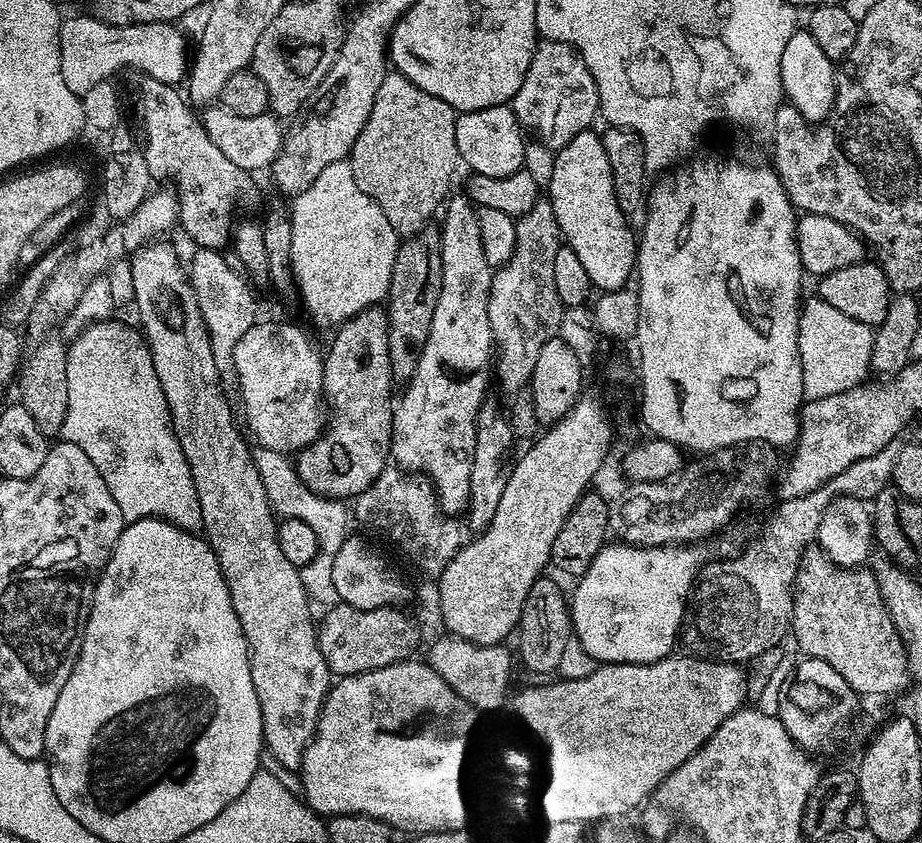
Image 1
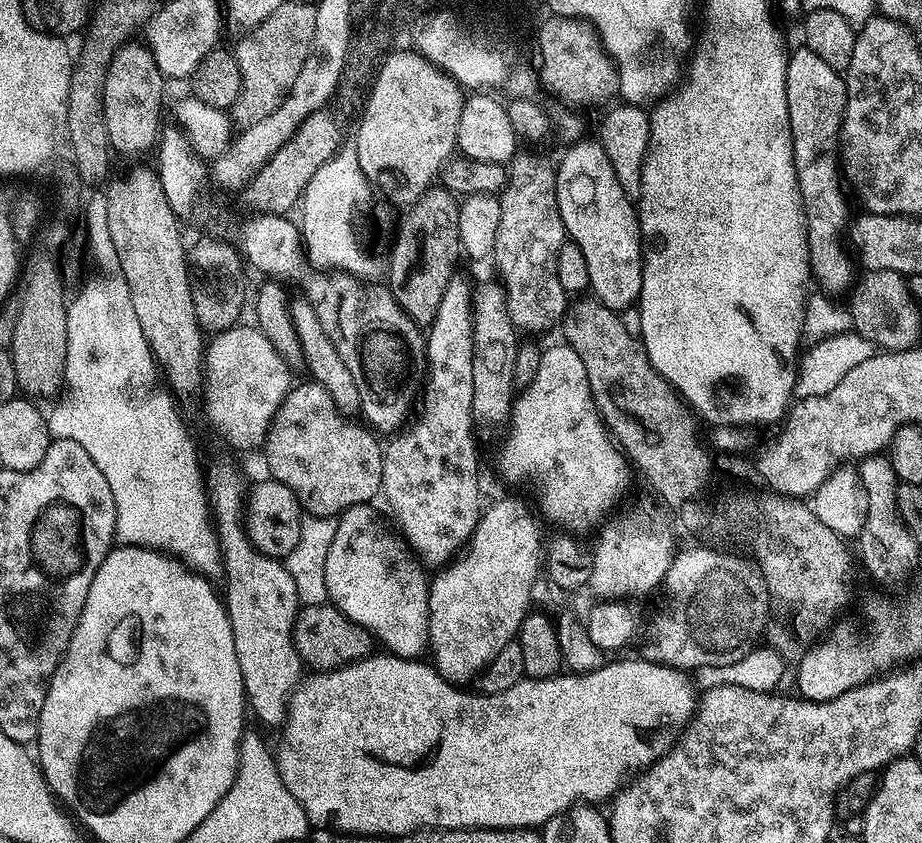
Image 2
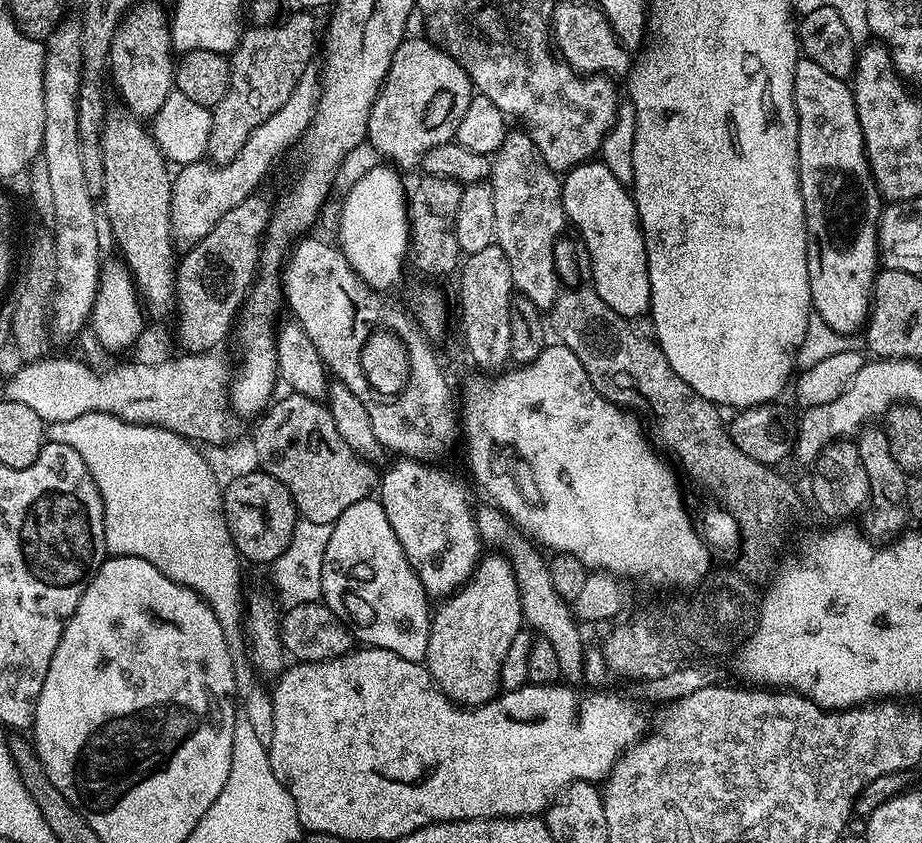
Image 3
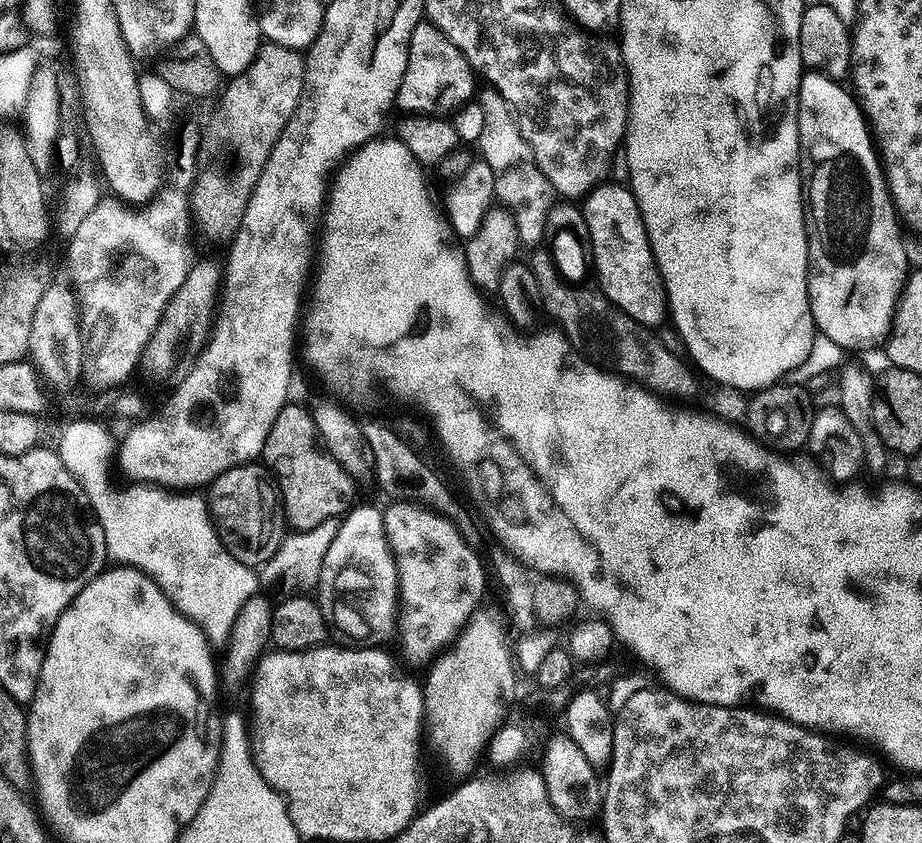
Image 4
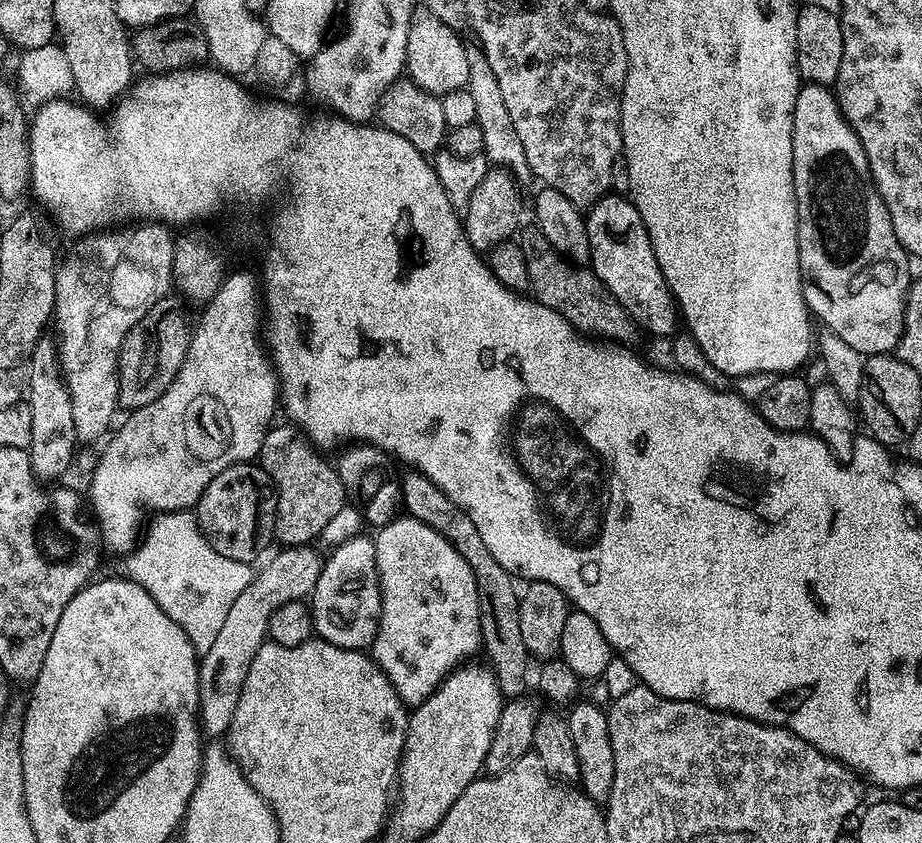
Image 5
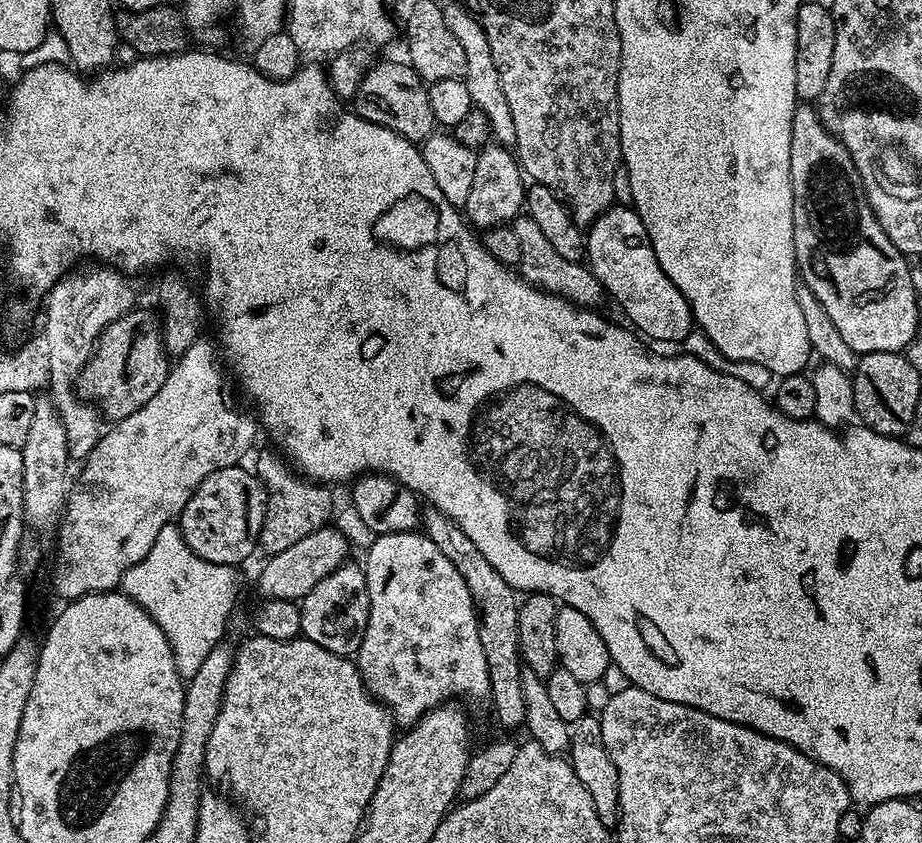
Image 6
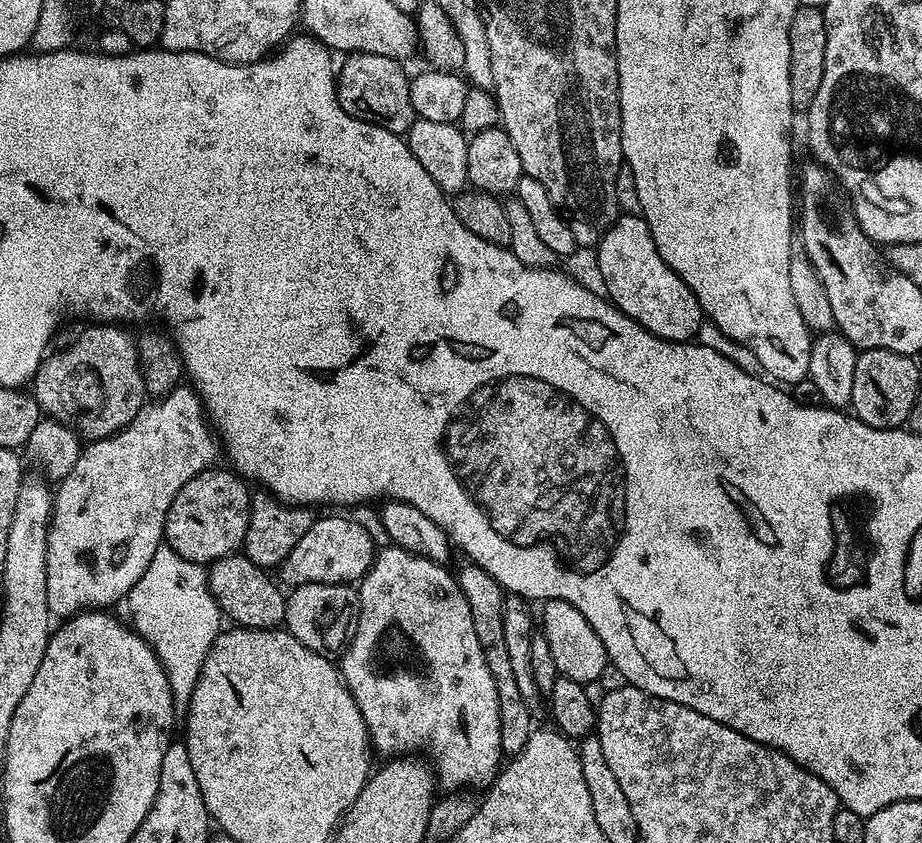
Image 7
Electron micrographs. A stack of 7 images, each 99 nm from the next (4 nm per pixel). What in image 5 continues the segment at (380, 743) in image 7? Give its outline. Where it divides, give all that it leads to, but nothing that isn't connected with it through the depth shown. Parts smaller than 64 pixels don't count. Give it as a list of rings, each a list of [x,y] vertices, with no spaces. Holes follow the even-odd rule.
[[[407,514],[397,515],[375,533],[377,573],[380,576],[381,616],[370,655],[390,678],[405,705],[415,706],[441,684],[449,672],[461,667],[482,648],[480,603],[474,570],[438,530]]]

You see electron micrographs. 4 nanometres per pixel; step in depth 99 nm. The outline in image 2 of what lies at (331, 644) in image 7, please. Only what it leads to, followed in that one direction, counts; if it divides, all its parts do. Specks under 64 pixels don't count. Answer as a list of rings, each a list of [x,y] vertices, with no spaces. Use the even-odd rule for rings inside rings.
[[[359,504],[344,510],[337,519],[337,530],[326,556],[324,578],[328,600],[351,621],[358,622],[375,639],[384,642],[391,655],[417,659],[427,649],[429,634],[429,579],[415,553],[380,522],[370,504]]]

